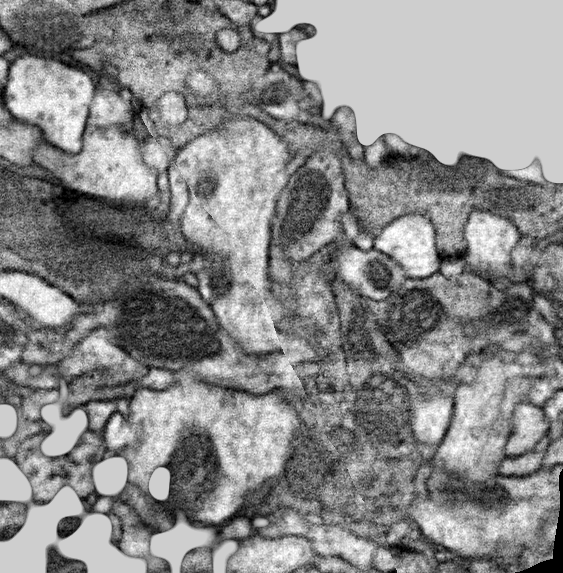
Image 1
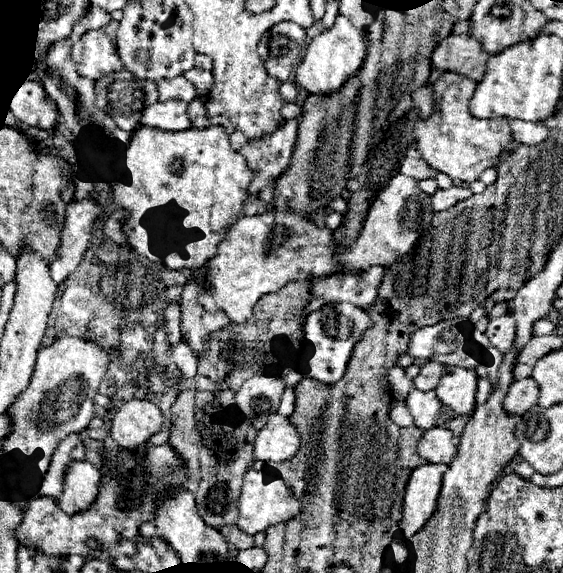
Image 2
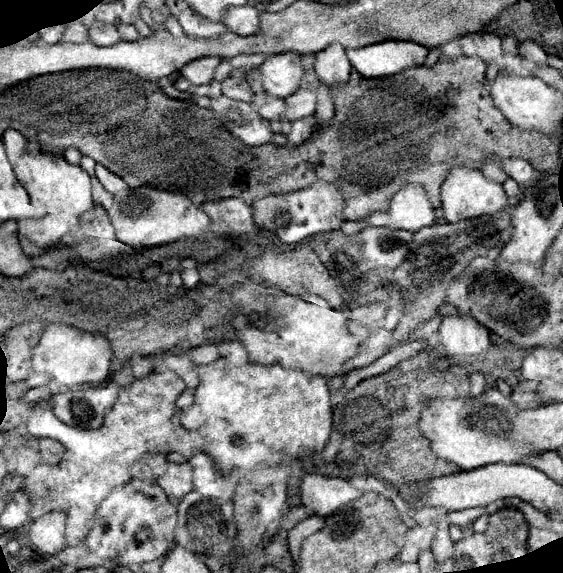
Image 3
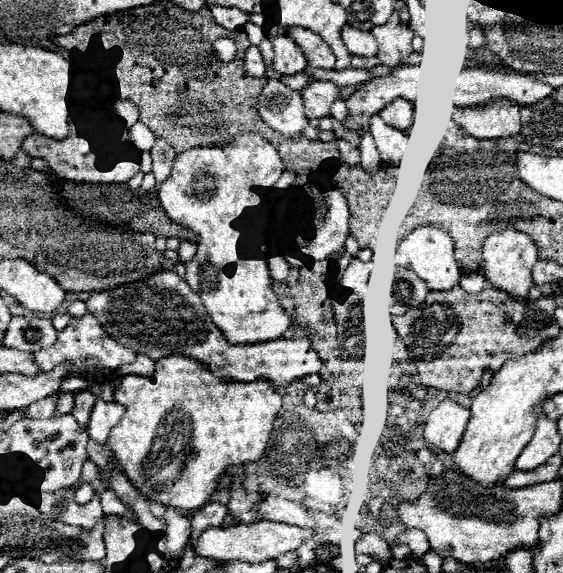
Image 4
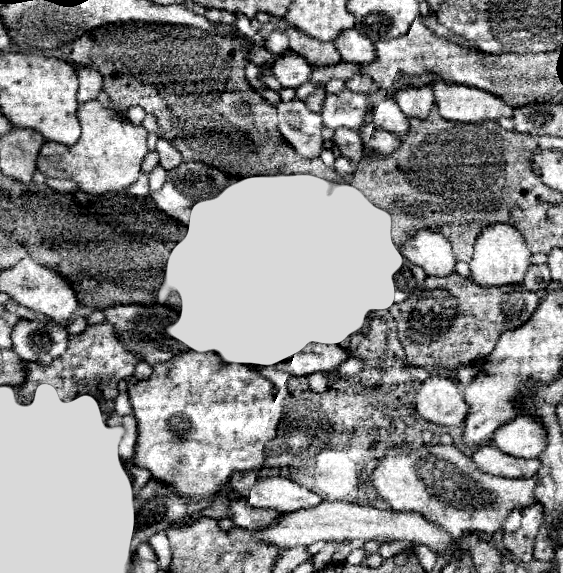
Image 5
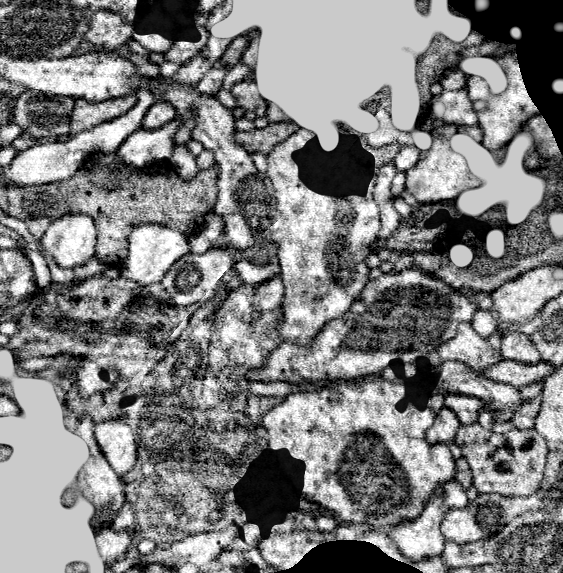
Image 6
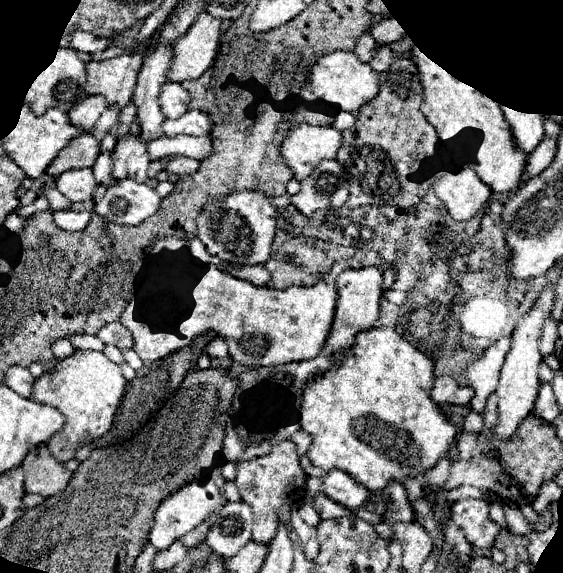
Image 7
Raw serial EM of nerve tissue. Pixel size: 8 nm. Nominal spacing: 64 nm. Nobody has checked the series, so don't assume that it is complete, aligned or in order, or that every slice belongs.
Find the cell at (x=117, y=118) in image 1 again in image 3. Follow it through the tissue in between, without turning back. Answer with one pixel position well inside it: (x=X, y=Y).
(x=14, y=141)

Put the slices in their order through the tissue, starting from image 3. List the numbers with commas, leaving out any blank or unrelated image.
3, 2, 5, 7, 4, 1, 6

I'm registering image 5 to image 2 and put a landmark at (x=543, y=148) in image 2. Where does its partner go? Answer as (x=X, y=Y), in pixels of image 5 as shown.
(x=100, y=62)

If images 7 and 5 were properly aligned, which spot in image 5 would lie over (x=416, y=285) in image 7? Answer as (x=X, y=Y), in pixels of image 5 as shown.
(x=338, y=399)

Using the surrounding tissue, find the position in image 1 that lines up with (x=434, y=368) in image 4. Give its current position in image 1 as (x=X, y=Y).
(x=414, y=355)

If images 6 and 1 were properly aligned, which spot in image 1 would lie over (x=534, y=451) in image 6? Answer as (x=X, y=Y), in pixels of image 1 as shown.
(x=28, y=456)

